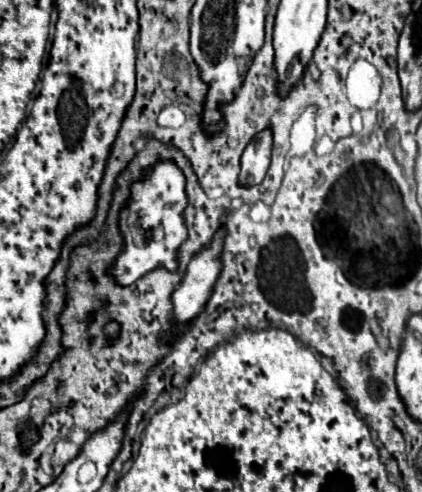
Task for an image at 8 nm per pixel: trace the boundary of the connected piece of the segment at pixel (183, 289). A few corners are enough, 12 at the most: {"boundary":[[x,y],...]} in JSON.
{"boundary":[[224,231],[186,269],[172,295],[174,321],[204,311],[220,261]]}

